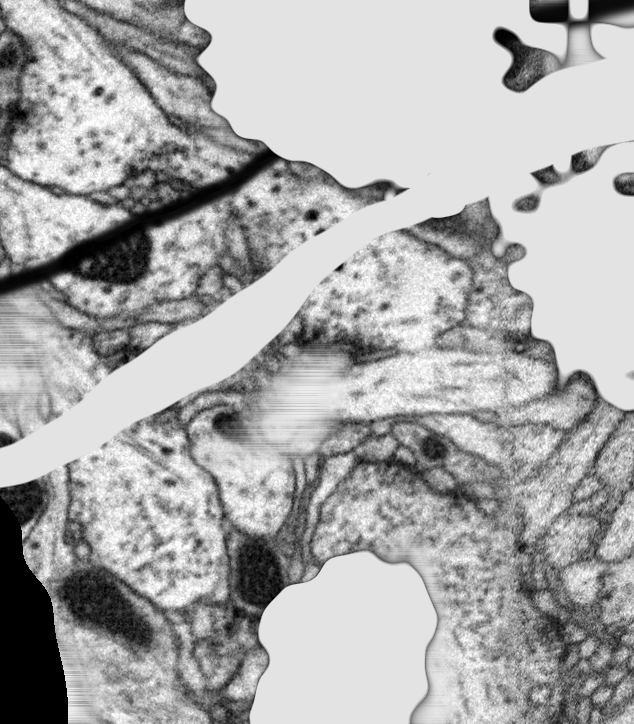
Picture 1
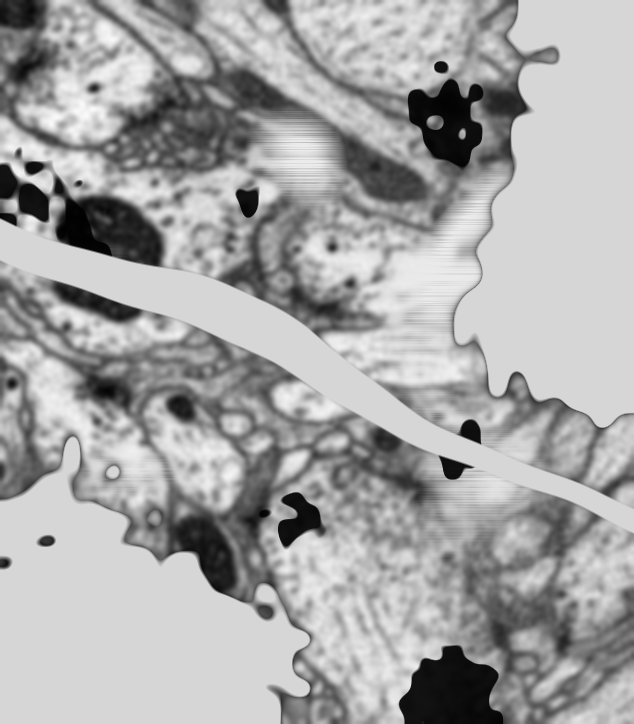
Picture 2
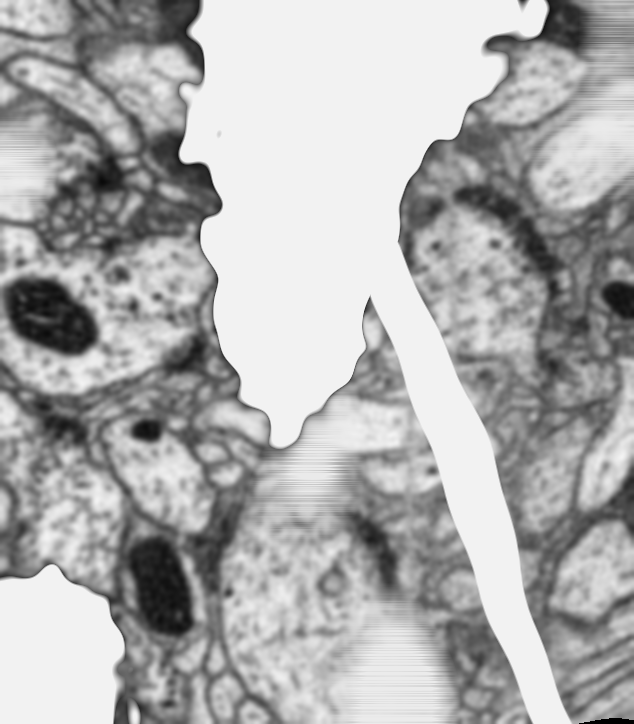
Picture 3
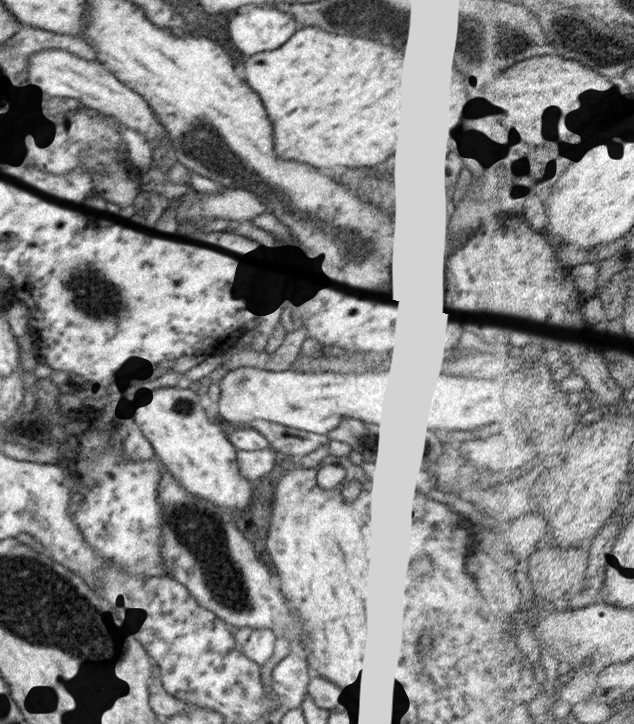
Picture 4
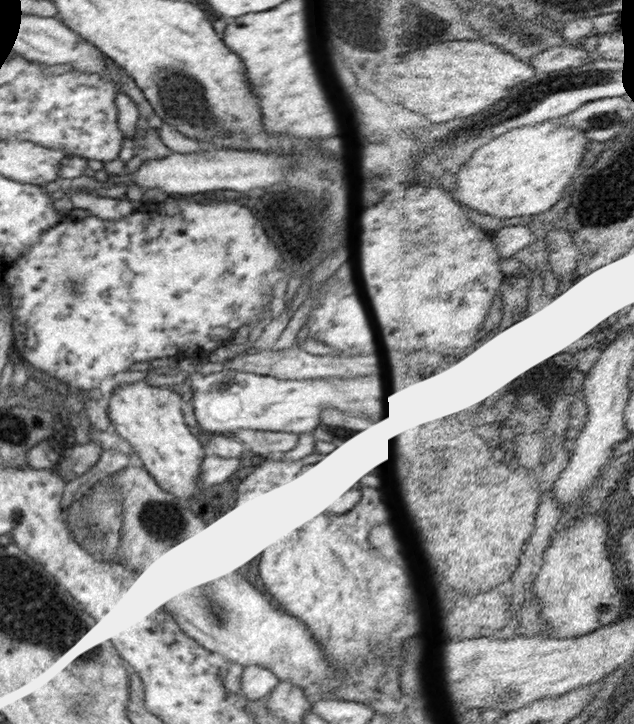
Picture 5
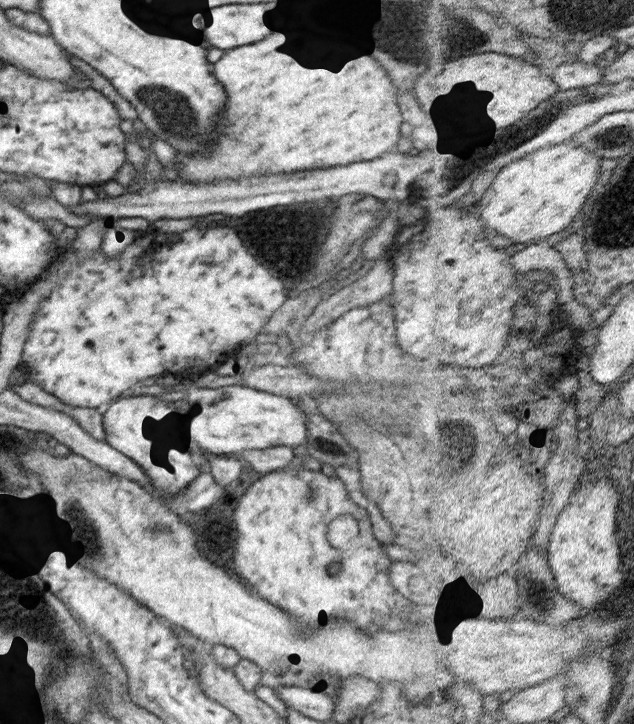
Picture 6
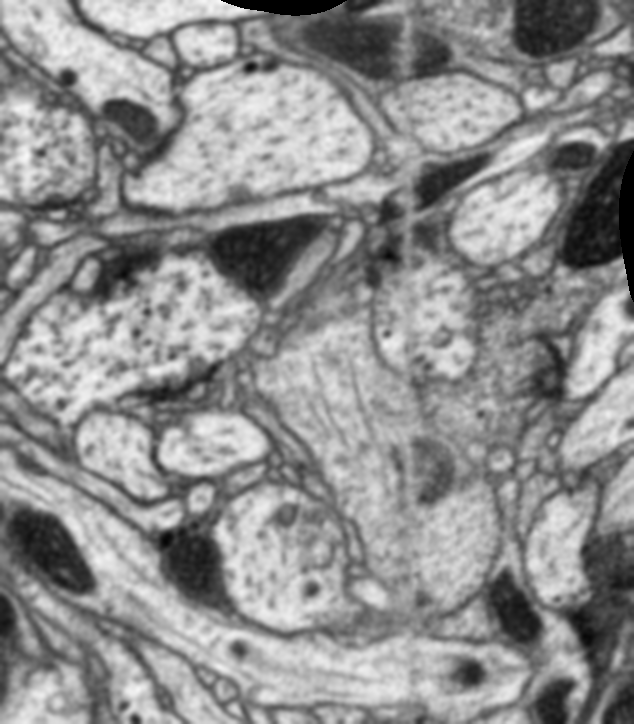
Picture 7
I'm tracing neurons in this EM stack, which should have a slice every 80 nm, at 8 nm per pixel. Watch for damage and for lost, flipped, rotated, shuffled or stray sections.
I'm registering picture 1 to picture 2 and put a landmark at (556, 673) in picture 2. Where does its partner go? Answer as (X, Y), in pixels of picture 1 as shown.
(610, 663)

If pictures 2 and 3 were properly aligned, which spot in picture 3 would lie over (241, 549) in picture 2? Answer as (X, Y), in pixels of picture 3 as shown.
(197, 585)

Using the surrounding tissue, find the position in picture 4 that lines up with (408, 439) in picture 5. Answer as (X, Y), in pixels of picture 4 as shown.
(495, 401)

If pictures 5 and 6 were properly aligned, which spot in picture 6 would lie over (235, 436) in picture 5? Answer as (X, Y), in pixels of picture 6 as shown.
(232, 451)

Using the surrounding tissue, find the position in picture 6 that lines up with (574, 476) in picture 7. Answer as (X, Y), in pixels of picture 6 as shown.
(600, 460)

